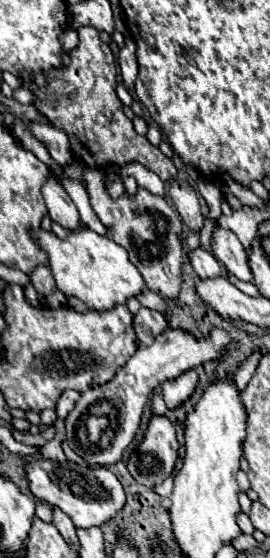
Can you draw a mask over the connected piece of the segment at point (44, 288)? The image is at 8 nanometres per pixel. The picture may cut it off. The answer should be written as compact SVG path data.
M38 266L32 274L30 274L30 280L32 280L32 286L36 288L36 292L40 296L50 296L54 290L56 290L56 282L54 282L54 276L52 276L52 270L48 266Z

